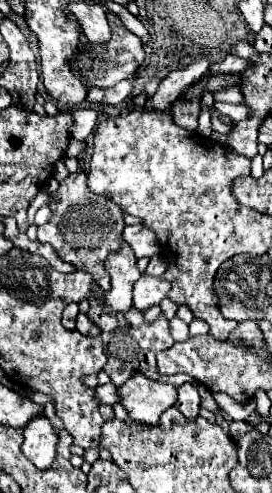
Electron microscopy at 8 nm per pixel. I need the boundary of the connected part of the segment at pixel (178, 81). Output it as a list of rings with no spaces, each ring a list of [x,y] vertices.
[[[201,59],[201,61],[195,61],[179,71],[171,71],[161,83],[159,83],[159,89],[157,93],[147,101],[145,109],[157,109],[157,111],[167,111],[169,105],[173,105],[173,101],[177,101],[177,97],[181,93],[185,93],[185,89],[189,89],[191,85],[199,83],[207,71],[209,71],[209,59]]]

